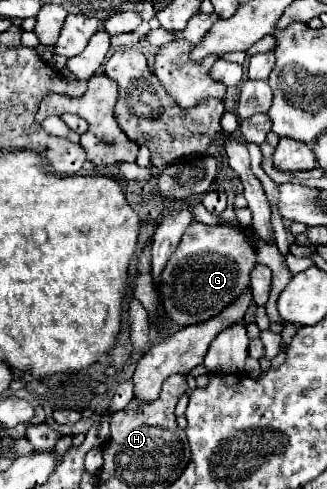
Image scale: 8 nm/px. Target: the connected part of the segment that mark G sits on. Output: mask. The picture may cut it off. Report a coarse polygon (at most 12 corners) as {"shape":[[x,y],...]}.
{"shape":[[192,222],[162,272],[180,326],[250,288],[256,250],[238,226]]}

